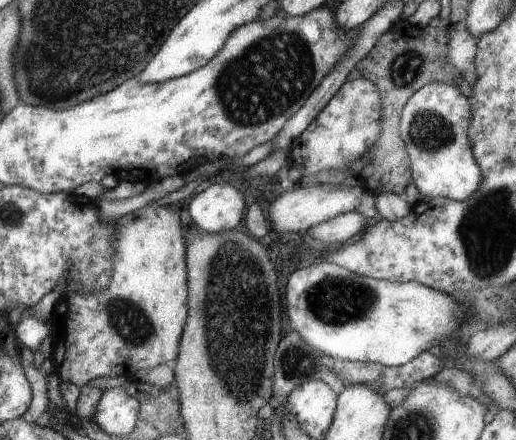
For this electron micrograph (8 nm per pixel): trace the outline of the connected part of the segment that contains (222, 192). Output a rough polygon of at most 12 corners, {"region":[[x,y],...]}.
{"region":[[215,183],[189,203],[201,232],[235,229],[245,199],[229,183]]}

